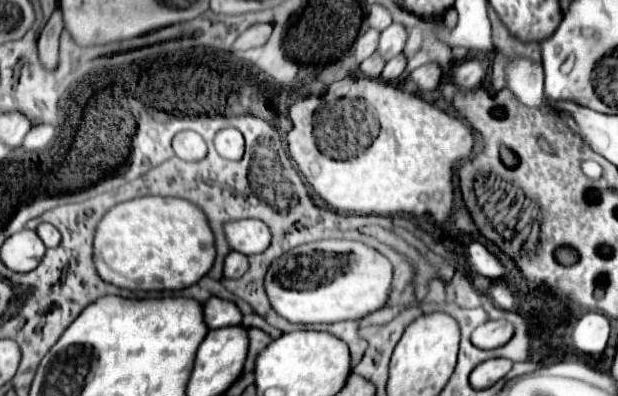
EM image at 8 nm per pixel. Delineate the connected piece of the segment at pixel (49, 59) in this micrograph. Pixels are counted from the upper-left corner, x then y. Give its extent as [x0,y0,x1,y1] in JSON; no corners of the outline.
[39,19,63,69]

